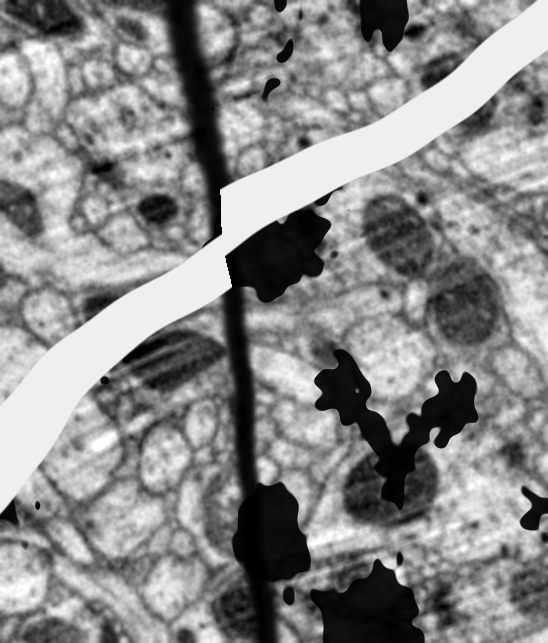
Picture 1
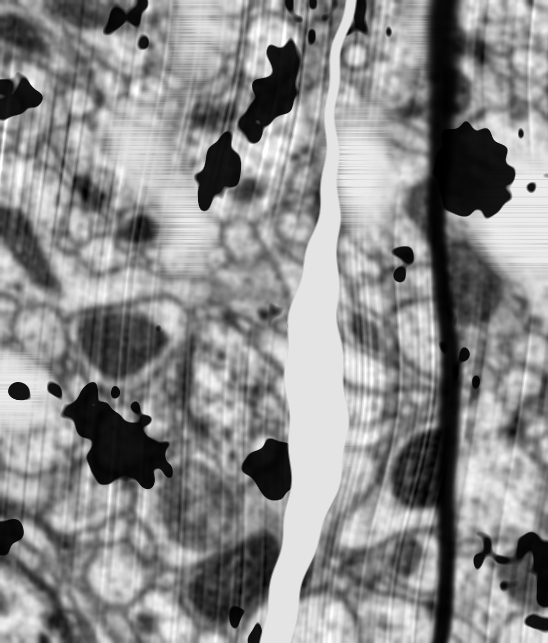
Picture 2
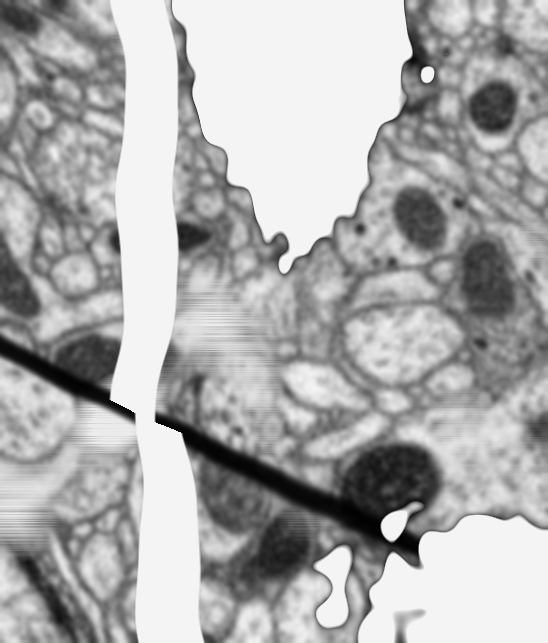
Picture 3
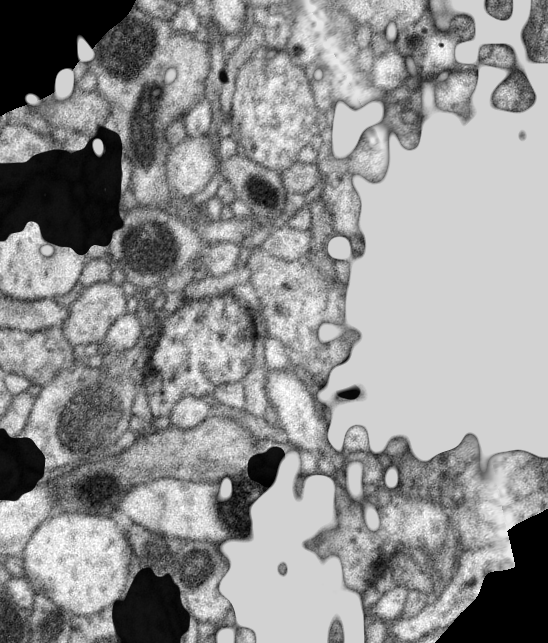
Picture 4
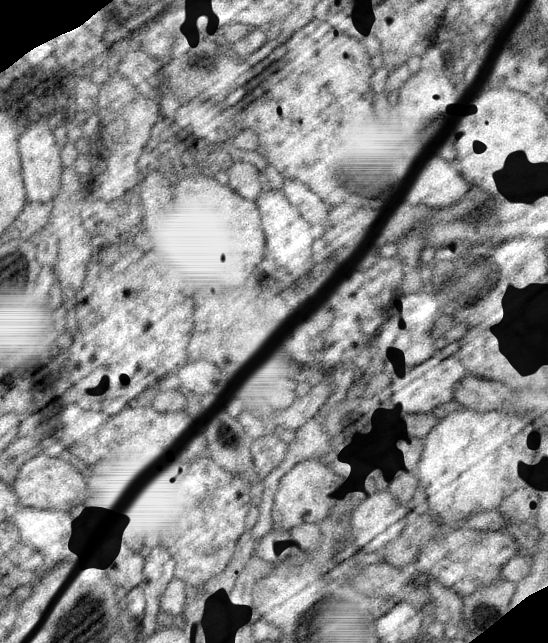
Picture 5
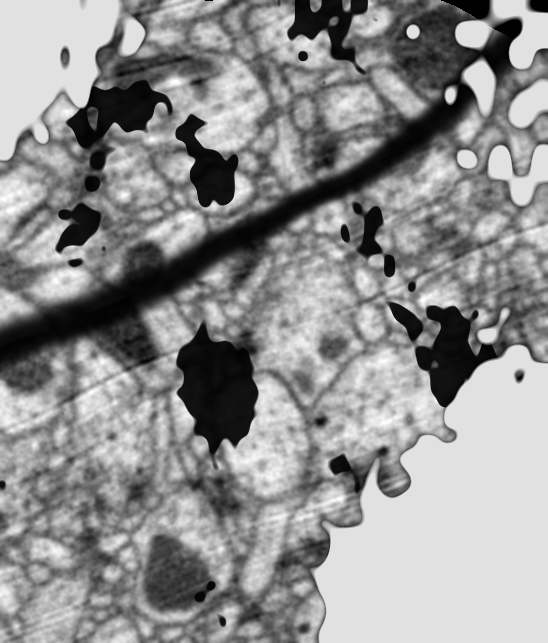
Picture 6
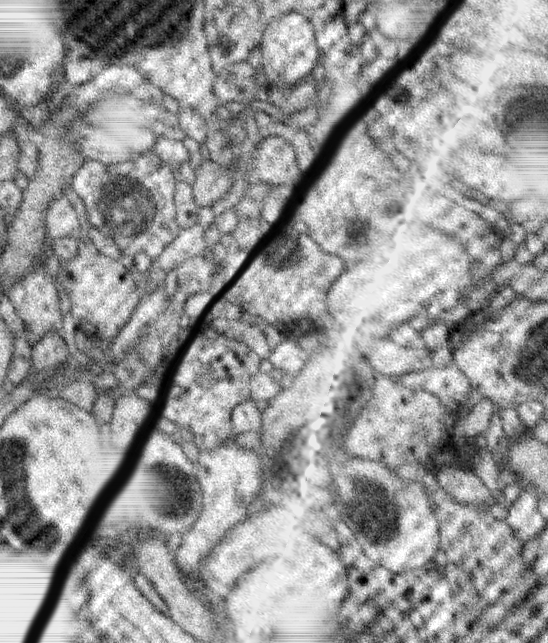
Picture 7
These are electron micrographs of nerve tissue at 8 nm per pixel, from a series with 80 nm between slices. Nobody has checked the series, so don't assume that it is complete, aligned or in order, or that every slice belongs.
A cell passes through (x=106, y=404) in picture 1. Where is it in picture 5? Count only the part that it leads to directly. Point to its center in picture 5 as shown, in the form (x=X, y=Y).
(x=378, y=521)

